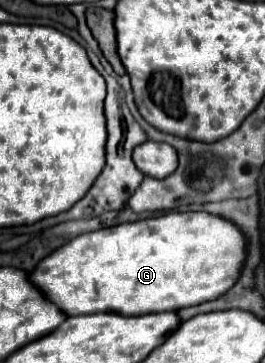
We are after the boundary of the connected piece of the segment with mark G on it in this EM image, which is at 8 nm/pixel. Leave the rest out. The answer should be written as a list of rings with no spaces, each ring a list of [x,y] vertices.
[[[171,212],[171,214],[157,216],[157,218],[139,220],[139,222],[133,222],[133,224],[117,224],[117,226],[103,228],[103,230],[97,230],[97,232],[81,234],[79,238],[73,238],[65,246],[57,248],[49,256],[45,256],[35,266],[35,270],[31,270],[29,282],[33,286],[39,286],[41,292],[45,292],[45,298],[53,306],[61,308],[67,316],[75,316],[75,314],[95,314],[95,312],[117,312],[117,314],[127,314],[127,316],[151,314],[151,312],[177,312],[179,308],[195,306],[195,304],[213,300],[213,298],[221,296],[225,290],[229,290],[233,286],[233,282],[237,280],[237,276],[239,276],[239,268],[241,268],[243,260],[245,260],[245,236],[243,236],[243,232],[235,224],[231,224],[229,220],[223,220],[219,216],[207,214],[207,212]]]

